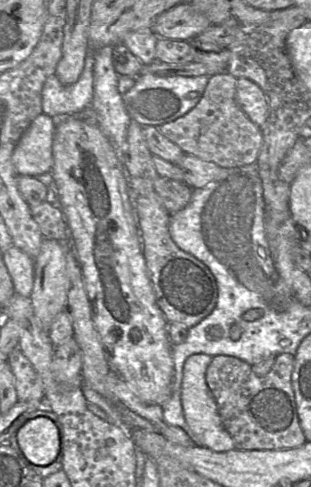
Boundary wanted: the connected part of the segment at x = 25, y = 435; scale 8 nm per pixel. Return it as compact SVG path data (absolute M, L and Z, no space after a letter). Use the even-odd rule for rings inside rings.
M40 407L34 415L36 418L27 421L17 433L17 453L27 465L47 466L59 454L62 432L57 425L57 416L47 407Z

